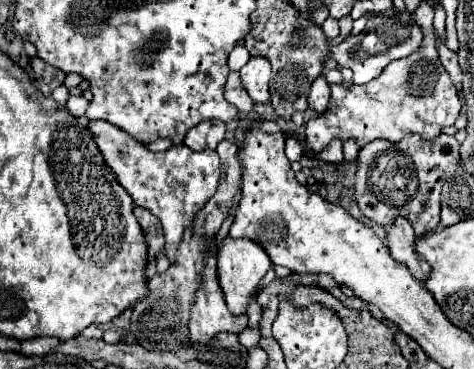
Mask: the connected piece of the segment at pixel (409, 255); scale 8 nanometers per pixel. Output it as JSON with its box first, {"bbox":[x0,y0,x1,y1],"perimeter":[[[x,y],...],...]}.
{"bbox":[386,218,430,284],"perimeter":[[[398,218],[392,228],[386,228],[386,232],[388,232],[386,244],[390,248],[392,258],[396,258],[396,262],[404,262],[412,270],[412,276],[420,284],[426,284],[430,276],[430,264],[422,260],[416,252],[416,236],[410,222],[404,218]]]}

